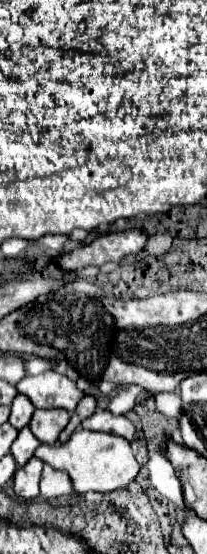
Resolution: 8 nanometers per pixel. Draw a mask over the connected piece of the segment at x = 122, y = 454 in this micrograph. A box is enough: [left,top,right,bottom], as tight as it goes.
[35,429,139,493]

